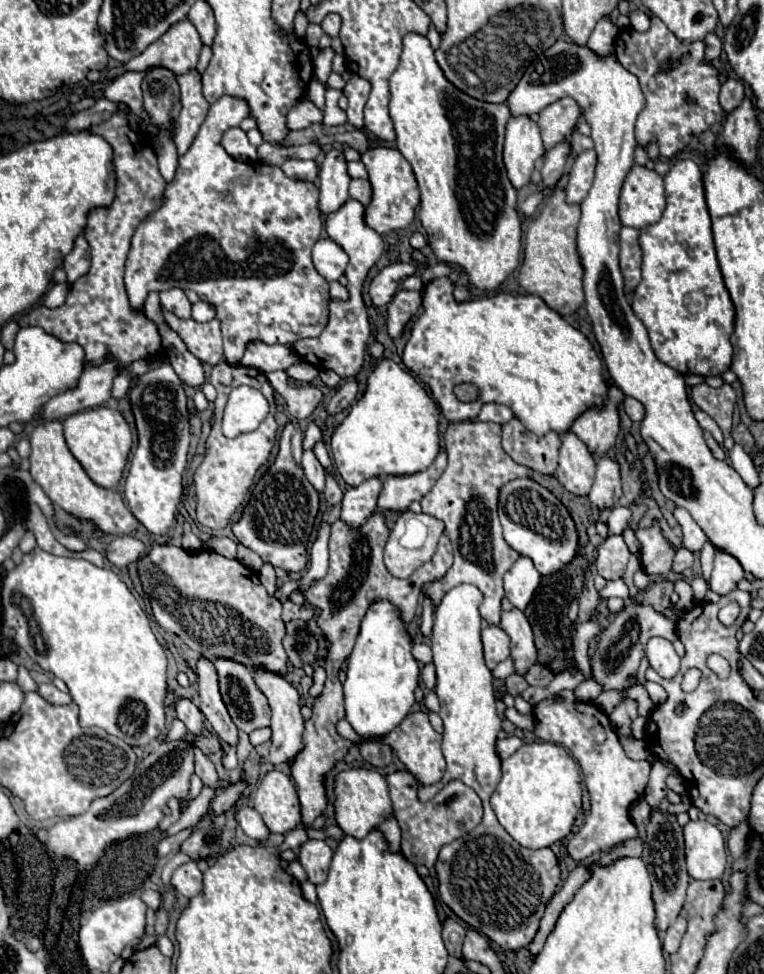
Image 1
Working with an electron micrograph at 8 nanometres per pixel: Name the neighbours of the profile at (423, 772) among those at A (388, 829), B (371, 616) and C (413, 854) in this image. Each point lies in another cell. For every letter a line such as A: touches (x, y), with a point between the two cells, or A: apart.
A: apart
B: touches (398, 725)
C: touches (411, 774)

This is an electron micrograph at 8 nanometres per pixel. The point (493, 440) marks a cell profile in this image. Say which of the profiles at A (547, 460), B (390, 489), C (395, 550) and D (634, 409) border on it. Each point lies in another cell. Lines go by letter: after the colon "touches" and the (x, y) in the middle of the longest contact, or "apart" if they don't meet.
A: touches (509, 455)
B: touches (440, 475)
C: touches (436, 518)
D: apart

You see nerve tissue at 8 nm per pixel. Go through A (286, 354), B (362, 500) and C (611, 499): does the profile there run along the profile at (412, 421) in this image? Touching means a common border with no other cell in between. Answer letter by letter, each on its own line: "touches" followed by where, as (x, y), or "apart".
A: apart
B: touches (365, 481)
C: apart

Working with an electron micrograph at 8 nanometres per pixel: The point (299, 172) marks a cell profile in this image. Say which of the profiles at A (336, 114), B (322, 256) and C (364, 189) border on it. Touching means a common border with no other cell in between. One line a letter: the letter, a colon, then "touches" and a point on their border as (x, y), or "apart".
A: apart
B: apart
C: apart

